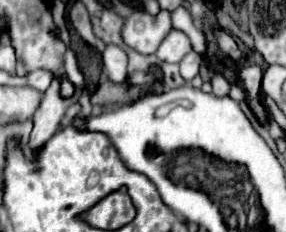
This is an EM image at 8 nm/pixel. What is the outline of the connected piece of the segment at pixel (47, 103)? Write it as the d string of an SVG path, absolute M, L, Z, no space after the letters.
M56 77L52 81L52 85L48 87L48 91L44 93L40 107L36 109L36 113L32 117L34 127L32 127L30 141L28 141L28 147L32 149L32 153L38 153L44 147L44 143L58 131L64 111L78 101L78 93L75 93L74 97L70 97L70 99L62 99L58 91L60 91L60 79Z

